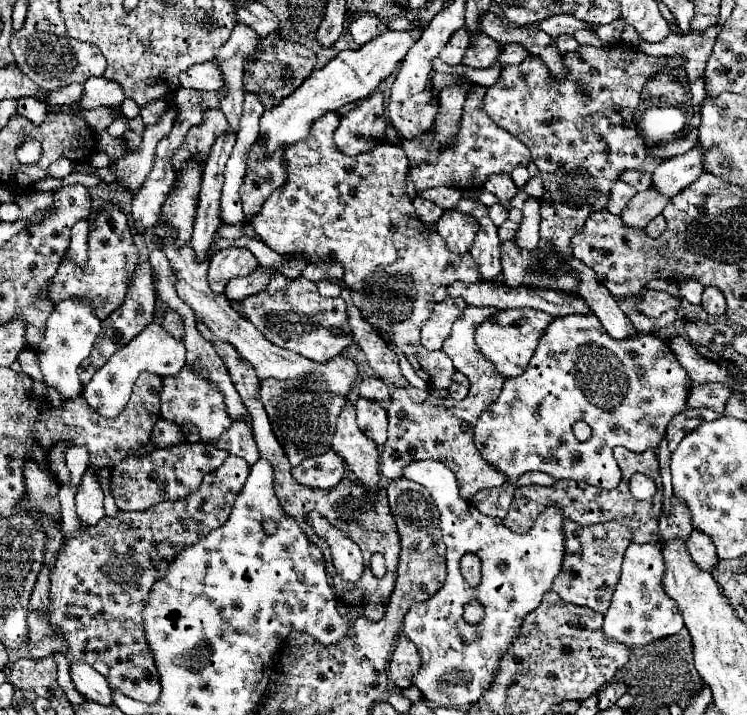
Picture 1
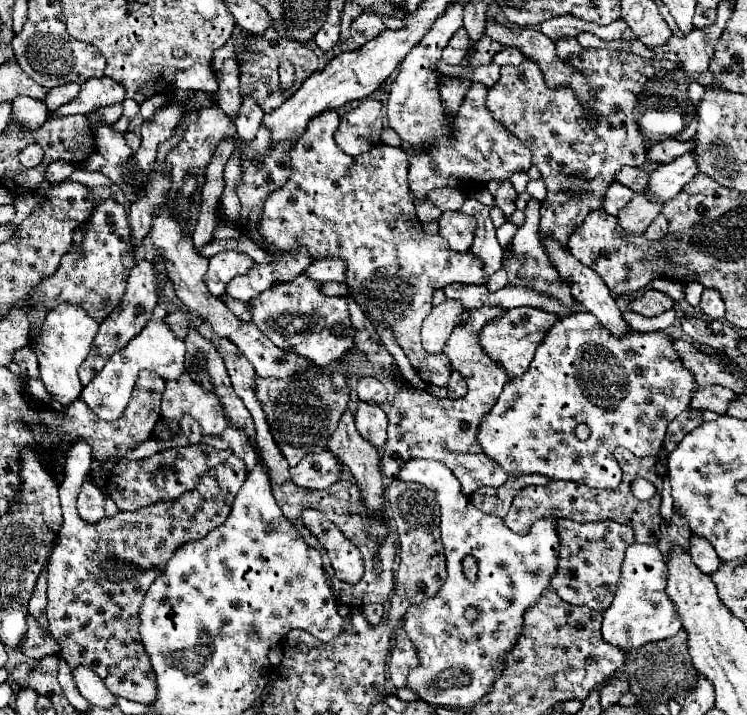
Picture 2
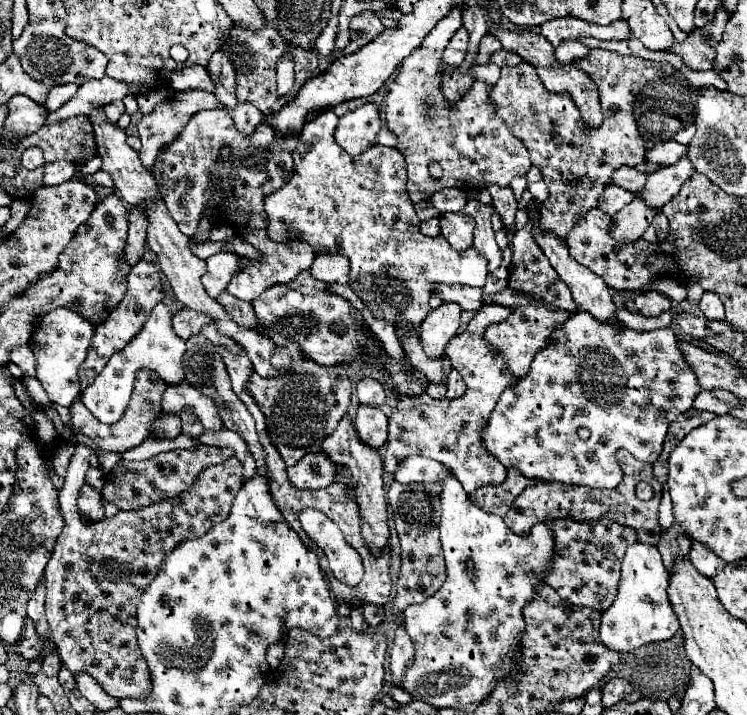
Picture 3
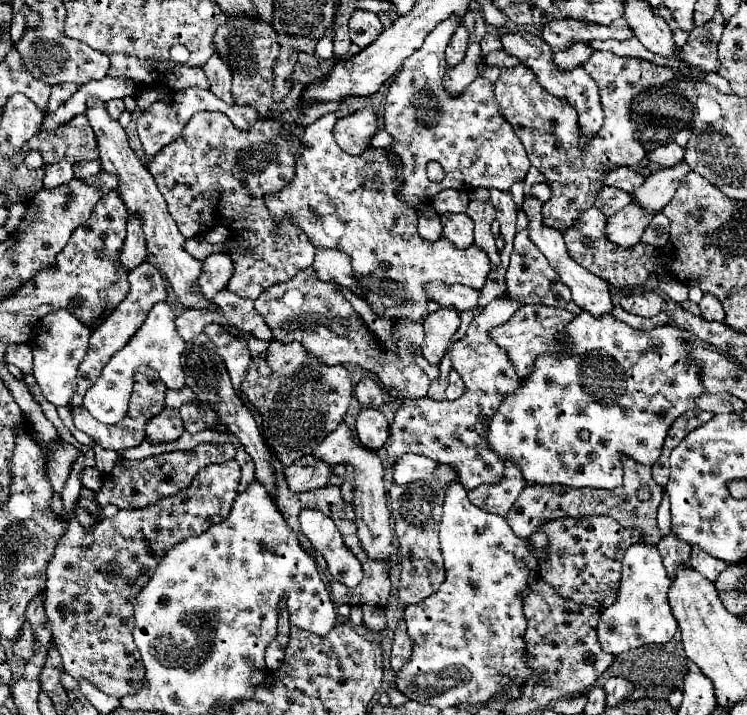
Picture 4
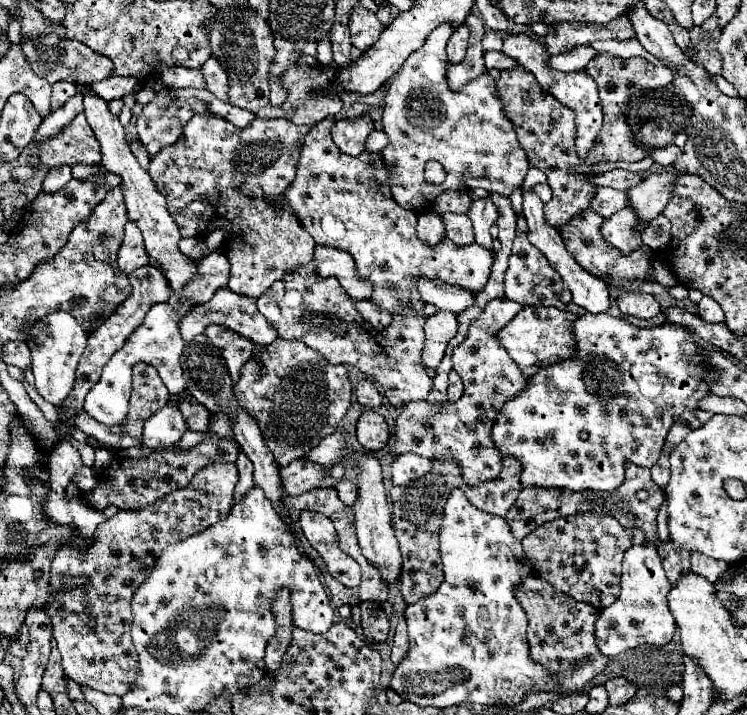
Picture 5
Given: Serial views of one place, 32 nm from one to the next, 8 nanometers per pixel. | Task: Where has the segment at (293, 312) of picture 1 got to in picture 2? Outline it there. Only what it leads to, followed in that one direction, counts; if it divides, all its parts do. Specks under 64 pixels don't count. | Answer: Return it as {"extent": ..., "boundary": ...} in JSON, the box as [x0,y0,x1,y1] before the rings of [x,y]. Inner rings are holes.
{"extent":[248,274,354,366],"boundary":[[[304,274],[288,284],[262,292],[258,298],[248,300],[248,312],[252,314],[252,322],[258,326],[258,330],[278,348],[294,350],[318,366],[344,358],[344,352],[354,346],[354,328],[350,324],[346,300],[340,296],[328,298],[320,294],[318,282],[306,278]]]}

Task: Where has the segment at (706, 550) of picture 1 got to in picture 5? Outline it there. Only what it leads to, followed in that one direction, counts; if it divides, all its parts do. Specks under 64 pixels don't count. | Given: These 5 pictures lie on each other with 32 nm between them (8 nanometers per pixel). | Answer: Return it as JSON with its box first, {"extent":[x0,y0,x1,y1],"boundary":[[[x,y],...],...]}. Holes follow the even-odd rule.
{"extent":[692,552,728,584],"boundary":[[[692,552],[692,570],[696,574],[702,574],[708,582],[714,584],[718,580],[718,576],[728,570],[728,564],[714,560],[714,558],[708,558],[702,552]]]}

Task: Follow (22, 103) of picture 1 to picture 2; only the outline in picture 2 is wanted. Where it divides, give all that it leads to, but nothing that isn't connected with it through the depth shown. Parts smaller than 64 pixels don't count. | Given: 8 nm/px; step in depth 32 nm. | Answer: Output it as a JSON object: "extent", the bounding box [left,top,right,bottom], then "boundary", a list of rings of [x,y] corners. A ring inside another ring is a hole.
{"extent":[12,96,48,128],"boundary":[[[28,96],[12,100],[12,120],[38,128],[38,126],[42,126],[42,122],[46,118],[48,118],[48,108],[44,102],[28,98]]]}

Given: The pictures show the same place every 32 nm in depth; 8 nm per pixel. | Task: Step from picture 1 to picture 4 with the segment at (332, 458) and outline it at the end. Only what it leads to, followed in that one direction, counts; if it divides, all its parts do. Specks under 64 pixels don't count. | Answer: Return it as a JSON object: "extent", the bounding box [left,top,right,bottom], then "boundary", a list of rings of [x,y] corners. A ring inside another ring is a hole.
{"extent":[286,454,332,492],"boundary":[[[312,454],[306,458],[300,458],[294,462],[294,466],[286,468],[286,480],[290,490],[294,492],[306,492],[306,490],[316,490],[324,488],[328,480],[332,478],[332,466]]]}

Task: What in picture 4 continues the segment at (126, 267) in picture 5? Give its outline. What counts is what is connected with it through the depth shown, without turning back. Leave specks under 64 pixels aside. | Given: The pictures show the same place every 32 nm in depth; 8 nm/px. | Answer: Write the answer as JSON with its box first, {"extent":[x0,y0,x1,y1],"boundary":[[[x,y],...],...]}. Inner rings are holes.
{"extent":[120,214,146,270],"boundary":[[[134,214],[128,216],[128,236],[120,254],[120,262],[132,270],[134,266],[142,264],[146,260],[146,240],[144,240],[144,230],[142,230],[142,220]]]}

